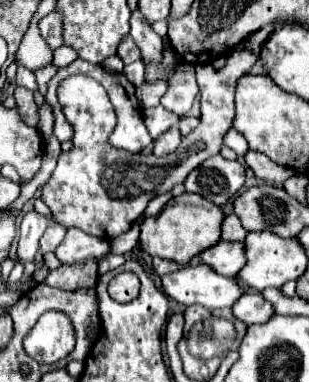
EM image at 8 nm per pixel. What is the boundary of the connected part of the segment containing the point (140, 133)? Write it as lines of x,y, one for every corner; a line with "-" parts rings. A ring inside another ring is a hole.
77,58
77,60
71,62
69,66
61,68
61,70
53,76
53,80
49,82
49,90
47,90
47,94
45,94
45,102
51,104
51,108
53,108
53,116
55,116
53,134
57,136
59,142
72,139
72,126
65,120
65,116
63,116
63,112
61,112
61,106
57,104
57,84
59,84
63,78
67,78
69,74
73,74
73,72
85,72
85,74
89,74
91,78
97,78
97,82
101,82
101,84
105,86
105,90
107,90
107,94
109,94
109,100
111,100
111,104
115,106
115,114
117,114
117,126
115,126
115,130
113,130
111,136
109,136
109,144
111,144
111,146
121,148
121,150
127,150
127,152
141,152
145,146
149,146
149,144
153,142
149,130
147,130
145,124
143,124
143,114
141,114
141,106
139,106
137,96
135,96
135,86
133,86
123,74
107,72
107,70
103,70
101,66
93,66
91,62
85,62
85,60
81,60
81,58

